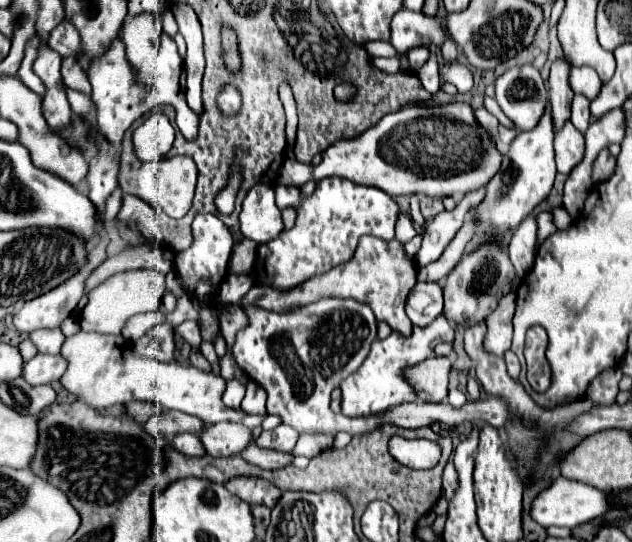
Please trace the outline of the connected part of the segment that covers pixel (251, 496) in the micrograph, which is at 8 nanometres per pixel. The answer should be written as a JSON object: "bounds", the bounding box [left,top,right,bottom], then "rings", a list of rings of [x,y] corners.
{"bounds":[225,476,281,508],"rings":[[[241,476],[241,478],[231,478],[229,482],[225,482],[225,486],[229,492],[237,494],[241,500],[249,504],[265,504],[269,508],[273,508],[281,496],[281,490],[265,482],[265,478]]]}

